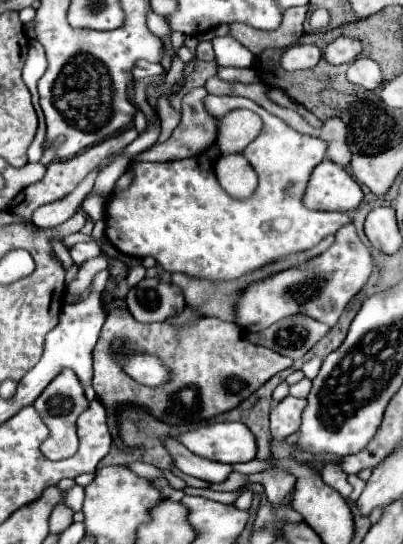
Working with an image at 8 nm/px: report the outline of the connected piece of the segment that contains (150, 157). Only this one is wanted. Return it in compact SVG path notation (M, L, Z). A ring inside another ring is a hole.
M194 87L194 89L186 91L186 95L182 97L182 119L180 119L180 125L172 131L172 135L164 143L152 145L148 151L142 151L142 153L134 155L134 161L172 161L172 159L184 159L184 157L198 155L208 145L212 145L214 139L216 139L216 127L214 127L214 119L208 115L208 111L204 111L204 105L202 105L202 99L206 95L208 95L208 91L204 87Z

